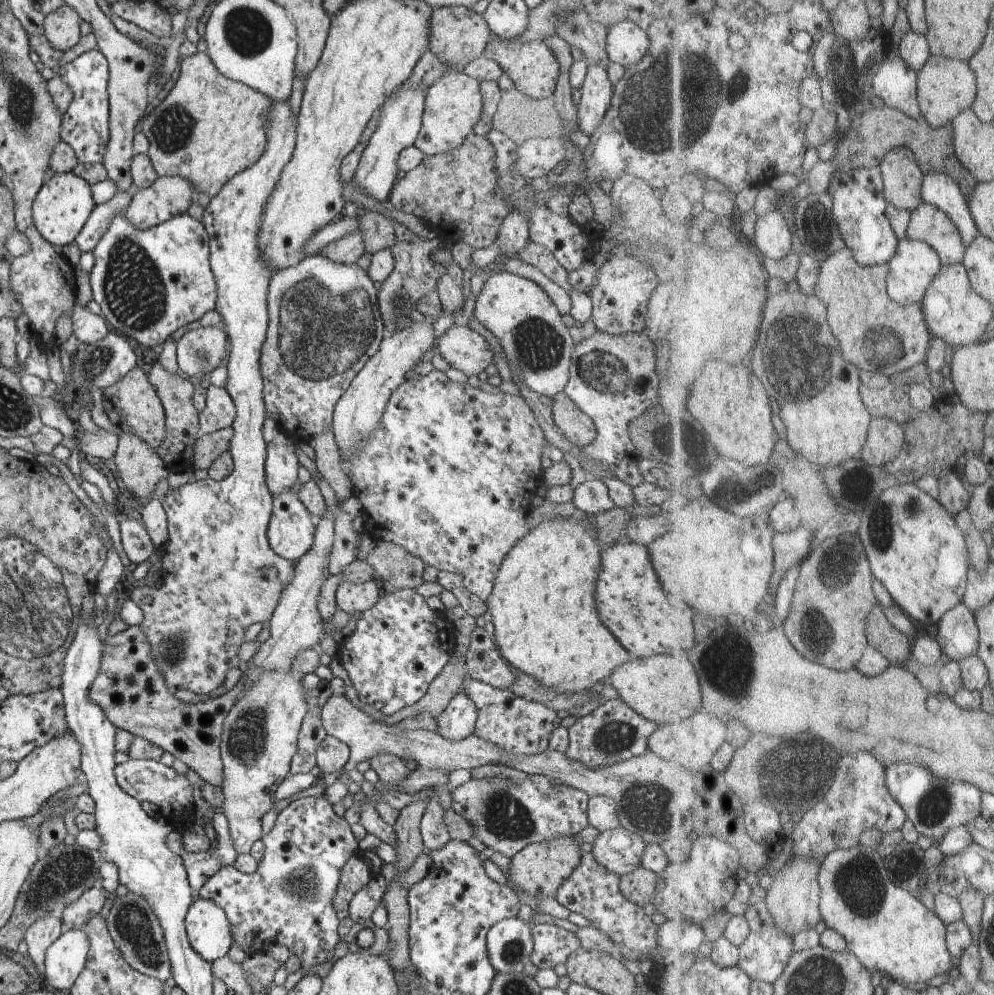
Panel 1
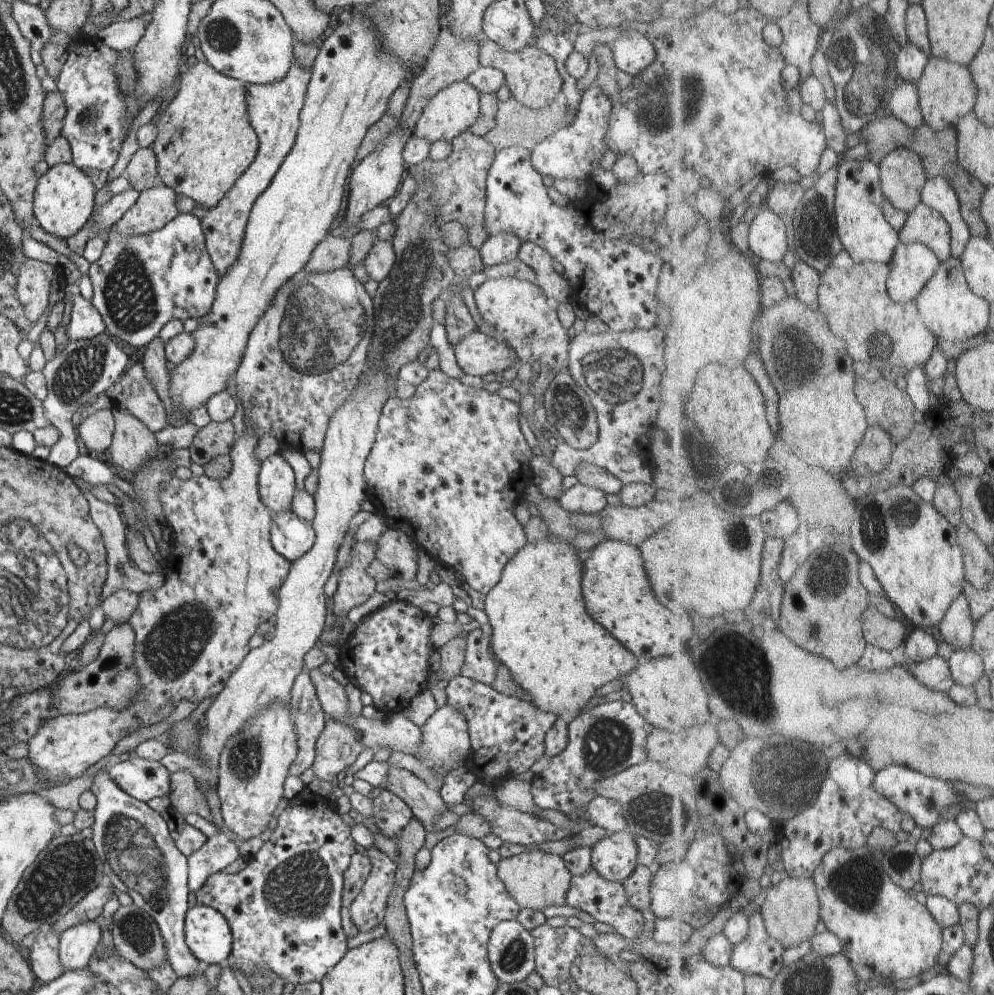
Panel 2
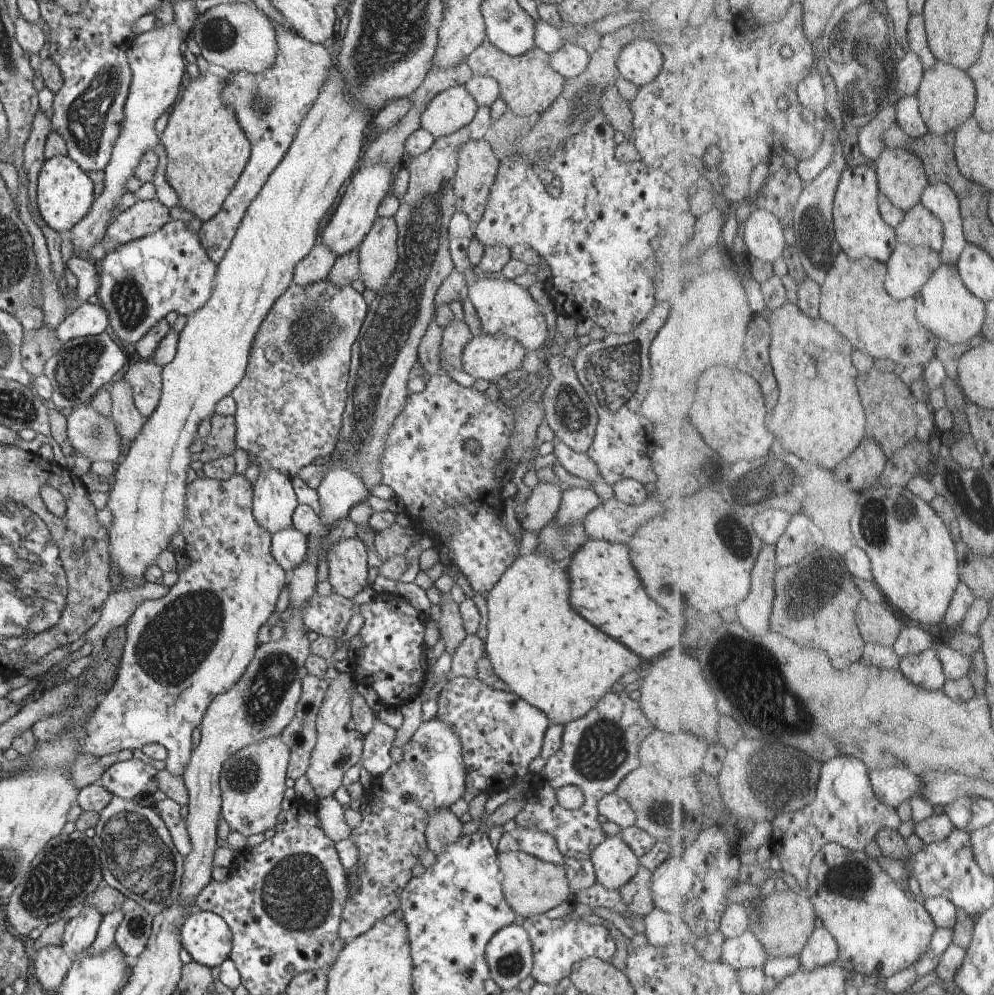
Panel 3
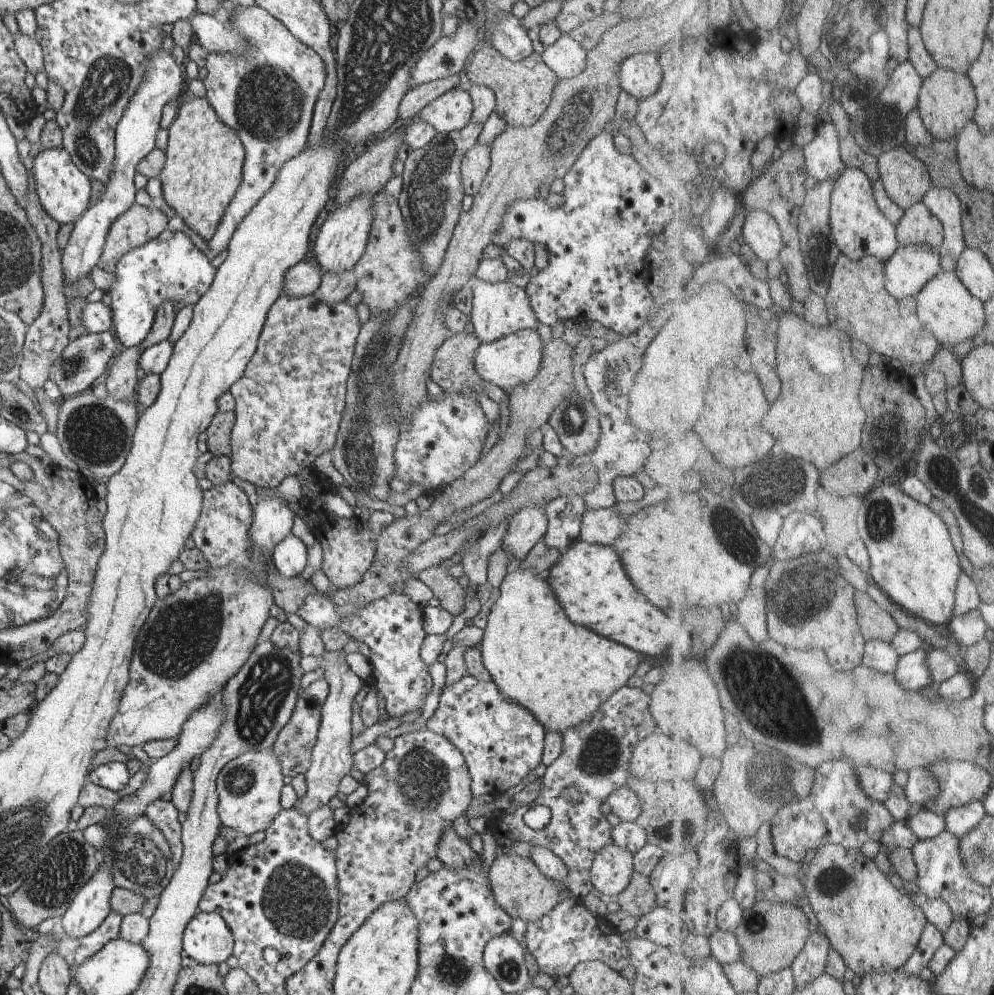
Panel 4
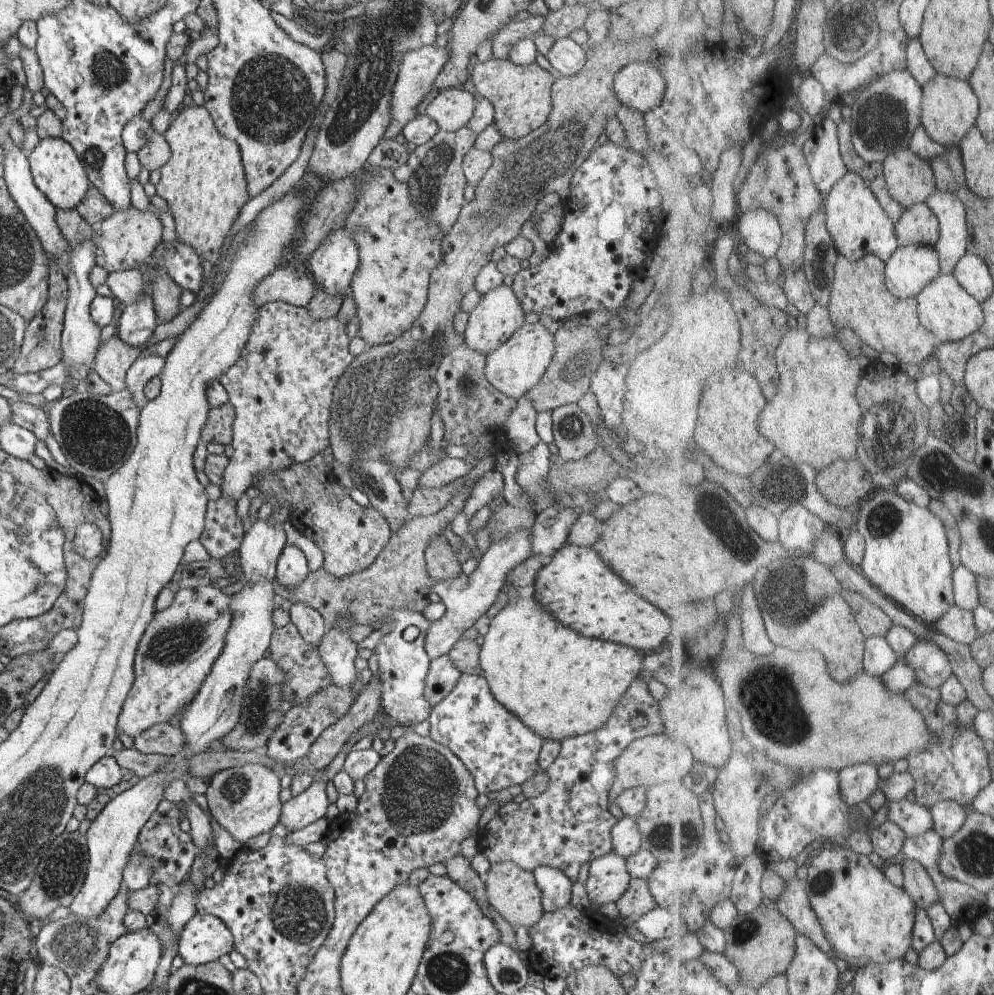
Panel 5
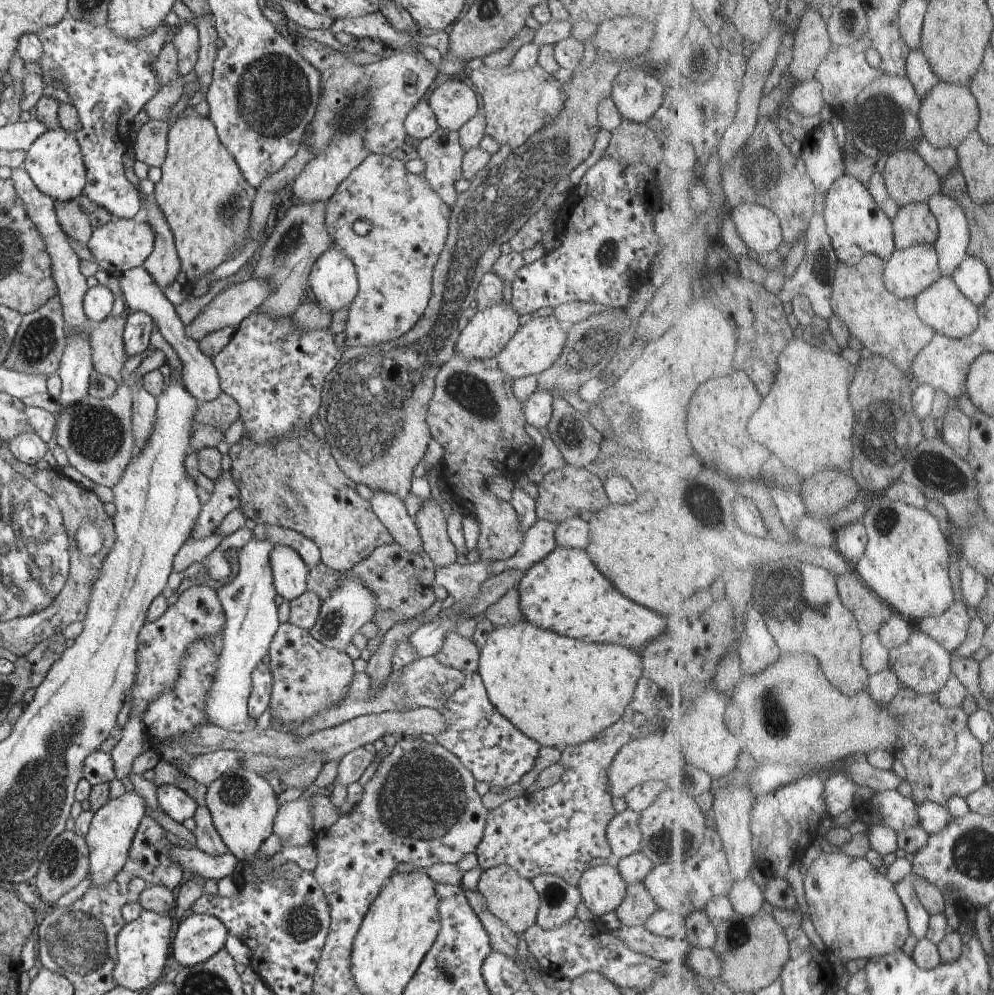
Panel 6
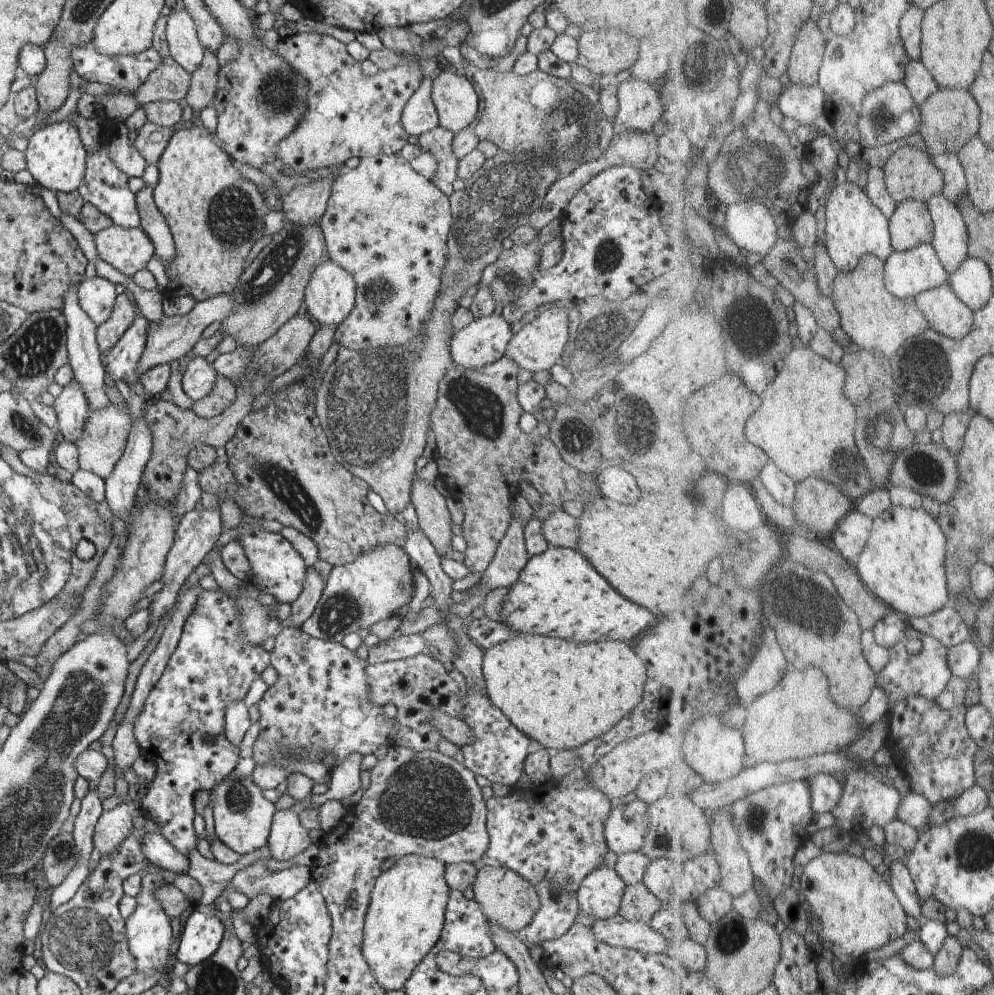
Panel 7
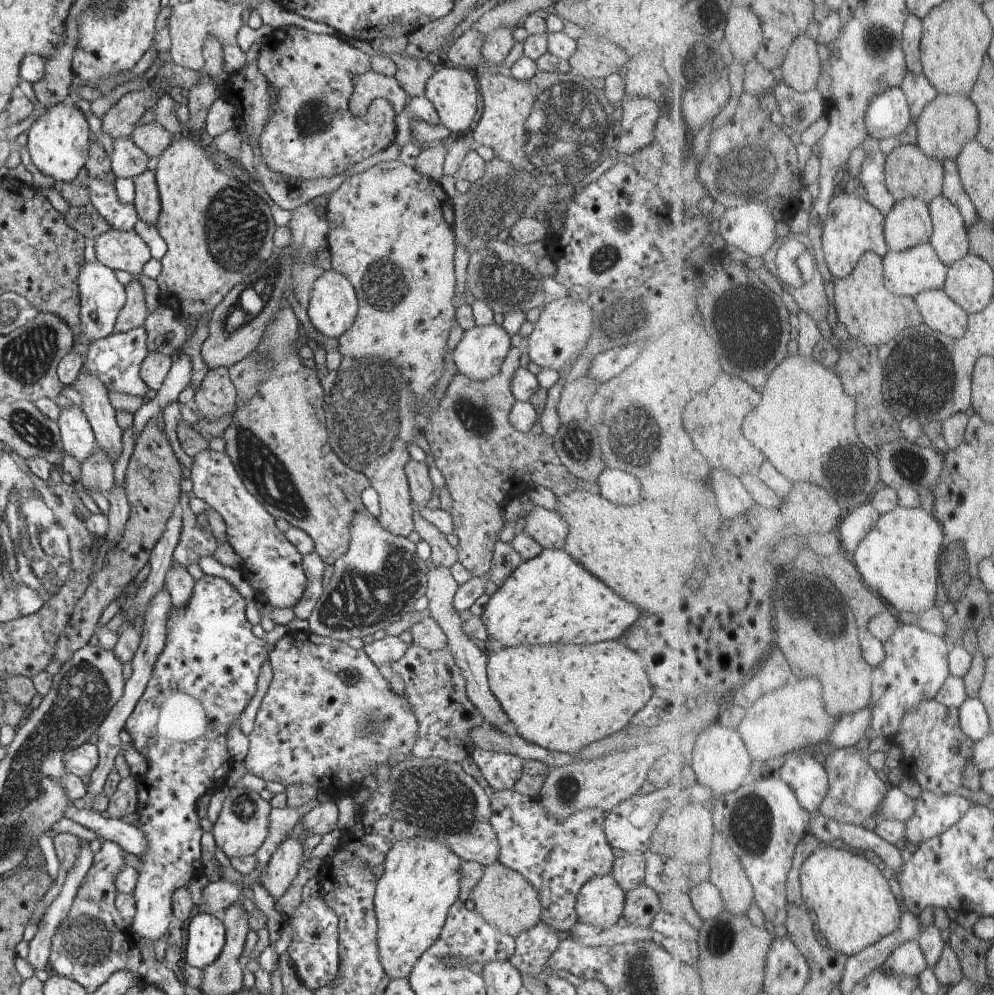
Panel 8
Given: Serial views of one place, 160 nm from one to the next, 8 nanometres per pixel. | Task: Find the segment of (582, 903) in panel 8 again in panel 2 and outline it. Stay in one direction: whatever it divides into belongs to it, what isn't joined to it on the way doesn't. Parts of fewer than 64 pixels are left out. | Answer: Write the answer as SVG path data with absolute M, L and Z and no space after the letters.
M629 831L607 834L591 847L591 868L607 881L622 882L637 867L637 844Z

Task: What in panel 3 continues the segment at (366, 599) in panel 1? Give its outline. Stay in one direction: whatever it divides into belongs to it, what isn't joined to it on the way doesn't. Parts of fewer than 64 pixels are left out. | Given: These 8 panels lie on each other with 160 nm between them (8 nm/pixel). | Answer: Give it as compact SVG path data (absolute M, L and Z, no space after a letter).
M358 538L334 542L328 550L328 582L336 595L352 600L368 585L368 551Z

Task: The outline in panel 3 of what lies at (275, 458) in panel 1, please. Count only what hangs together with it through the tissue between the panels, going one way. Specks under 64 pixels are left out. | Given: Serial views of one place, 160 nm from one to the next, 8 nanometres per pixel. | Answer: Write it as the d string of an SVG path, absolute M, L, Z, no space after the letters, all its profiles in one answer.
M266 470L266 472L260 472L258 480L253 485L253 514L258 524L270 532L270 535L274 535L278 530L284 530L284 528L293 527L292 516L294 510L299 506L297 497L291 484L291 478L278 472L278 470Z

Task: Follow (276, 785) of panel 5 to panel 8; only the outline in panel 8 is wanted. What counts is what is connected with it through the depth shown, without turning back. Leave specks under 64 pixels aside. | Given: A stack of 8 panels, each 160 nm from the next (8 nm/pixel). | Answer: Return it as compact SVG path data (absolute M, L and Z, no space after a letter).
M238 783L229 791L220 815L211 830L215 846L218 846L230 859L255 854L269 833L270 803L262 799L260 793Z

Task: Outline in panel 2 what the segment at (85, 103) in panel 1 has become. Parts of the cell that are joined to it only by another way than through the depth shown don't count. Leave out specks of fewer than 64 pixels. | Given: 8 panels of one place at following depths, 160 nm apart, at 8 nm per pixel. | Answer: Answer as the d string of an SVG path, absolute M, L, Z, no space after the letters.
M83 36L74 38L66 49L69 55L56 79L58 92L63 96L66 107L60 135L69 142L73 163L79 169L110 171L118 160L118 154L127 135L127 104L117 75L117 64L123 52L110 48L100 38L90 40Z

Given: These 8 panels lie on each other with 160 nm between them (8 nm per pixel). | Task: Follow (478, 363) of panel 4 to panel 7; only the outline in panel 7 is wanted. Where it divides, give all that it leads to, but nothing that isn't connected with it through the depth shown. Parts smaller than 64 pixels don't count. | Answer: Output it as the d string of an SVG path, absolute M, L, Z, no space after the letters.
M552 307L542 312L533 322L525 325L516 333L508 343L505 355L510 357L520 369L530 372L549 370L565 356L565 350L569 344L568 335L568 310L562 307Z

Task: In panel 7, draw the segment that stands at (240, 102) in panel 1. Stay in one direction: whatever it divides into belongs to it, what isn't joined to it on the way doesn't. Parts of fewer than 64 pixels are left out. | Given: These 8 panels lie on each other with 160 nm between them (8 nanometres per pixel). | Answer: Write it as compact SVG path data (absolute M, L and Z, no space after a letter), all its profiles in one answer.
M196 121L180 126L173 133L156 165L159 179L153 197L172 233L176 256L166 266L169 283L166 290L162 290L162 295L168 300L192 297L199 302L232 294L252 246L265 235L263 218L267 207L262 193L233 165L232 158L218 145L216 135Z

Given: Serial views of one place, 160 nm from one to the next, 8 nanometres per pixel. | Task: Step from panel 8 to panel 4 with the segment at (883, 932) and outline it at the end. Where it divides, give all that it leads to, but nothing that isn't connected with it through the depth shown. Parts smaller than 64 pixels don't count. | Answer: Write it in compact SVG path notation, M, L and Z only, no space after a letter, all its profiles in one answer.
M840 843L821 848L806 868L808 897L820 921L821 929L831 938L835 950L852 971L863 978L876 971L898 971L910 962L920 947L926 927L930 924L925 908L914 901L912 894L907 894L894 884L888 873L881 873L876 863L860 850L848 849Z

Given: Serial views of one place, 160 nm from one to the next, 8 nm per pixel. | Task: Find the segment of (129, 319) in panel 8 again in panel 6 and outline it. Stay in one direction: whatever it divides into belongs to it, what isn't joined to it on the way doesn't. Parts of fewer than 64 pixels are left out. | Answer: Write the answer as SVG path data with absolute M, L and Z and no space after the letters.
M126 314L108 315L100 324L94 325L89 336L91 359L96 372L110 376L119 385L124 382L120 375L128 356L123 343Z

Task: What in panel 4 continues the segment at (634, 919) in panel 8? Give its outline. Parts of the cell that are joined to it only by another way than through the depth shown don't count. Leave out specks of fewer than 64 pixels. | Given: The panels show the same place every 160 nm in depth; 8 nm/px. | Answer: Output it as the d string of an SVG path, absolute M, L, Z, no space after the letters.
M639 872L632 875L630 884L617 897L620 908L635 917L640 917L657 906L649 877Z

